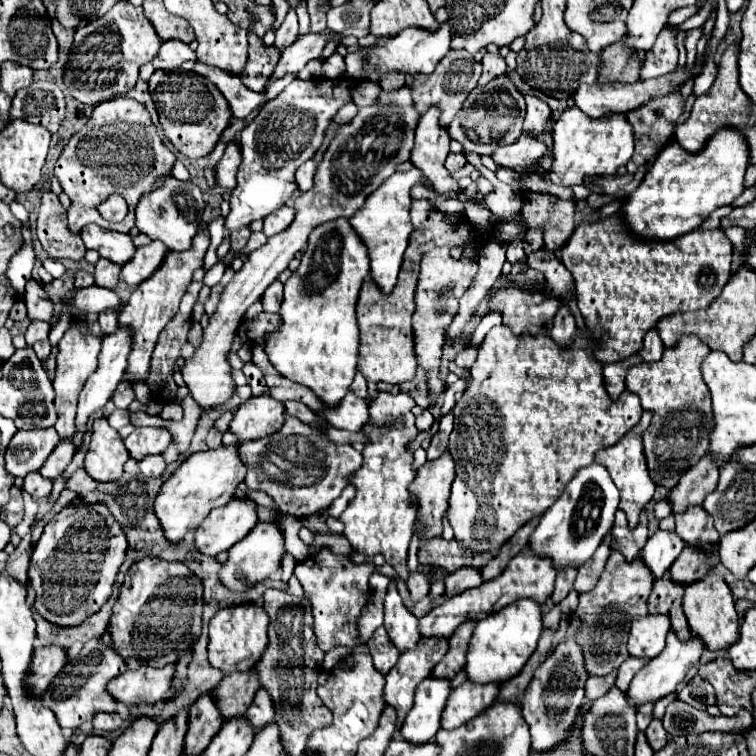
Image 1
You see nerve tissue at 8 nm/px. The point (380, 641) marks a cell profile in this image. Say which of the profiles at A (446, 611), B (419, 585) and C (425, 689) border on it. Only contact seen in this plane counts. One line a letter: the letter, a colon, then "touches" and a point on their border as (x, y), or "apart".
A: apart
B: apart
C: apart

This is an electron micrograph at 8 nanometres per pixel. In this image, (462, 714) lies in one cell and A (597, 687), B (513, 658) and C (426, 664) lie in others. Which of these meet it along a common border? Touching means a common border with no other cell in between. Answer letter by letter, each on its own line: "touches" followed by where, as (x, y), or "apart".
A: apart
B: touches (482, 683)
C: apart

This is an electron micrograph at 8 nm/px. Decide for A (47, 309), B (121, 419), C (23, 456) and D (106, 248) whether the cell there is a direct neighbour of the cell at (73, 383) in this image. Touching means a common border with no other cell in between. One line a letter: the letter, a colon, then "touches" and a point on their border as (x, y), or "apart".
A: apart
B: apart
C: touches (57, 433)
D: apart

